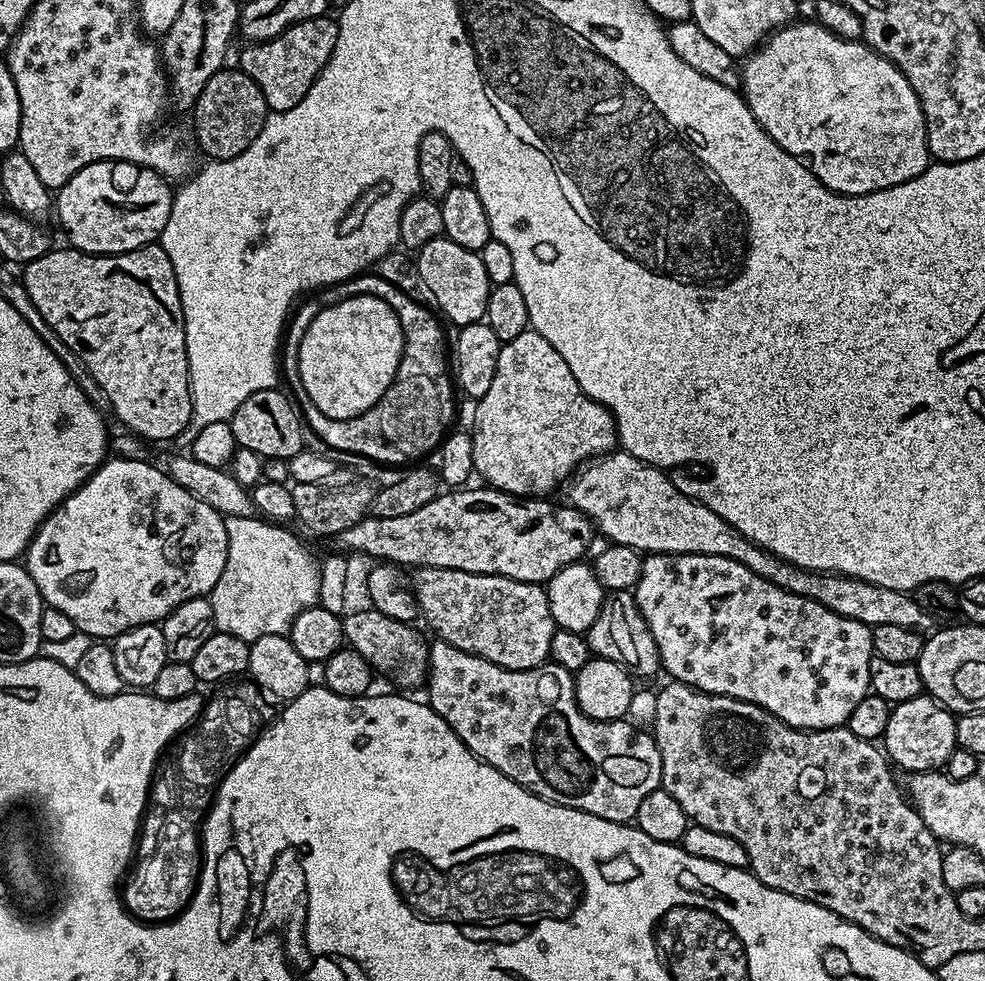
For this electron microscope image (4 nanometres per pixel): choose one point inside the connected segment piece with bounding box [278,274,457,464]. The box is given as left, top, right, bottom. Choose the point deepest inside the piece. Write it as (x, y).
(413, 417)

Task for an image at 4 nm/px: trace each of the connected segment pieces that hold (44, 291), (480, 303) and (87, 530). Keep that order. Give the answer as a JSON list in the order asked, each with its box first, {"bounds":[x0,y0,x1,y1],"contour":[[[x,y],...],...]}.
[{"bounds":[22,242,192,442],"contour":[[[153,242],[117,256],[96,256],[71,246],[63,247],[53,247],[42,258],[23,265],[22,281],[31,302],[54,333],[85,364],[104,391],[106,404],[129,433],[148,442],[172,440],[182,435],[192,424],[192,391],[188,381],[182,302],[174,266],[170,266],[166,250]]]},{"bounds":[415,235,494,329],"contour":[[[442,235],[426,242],[415,256],[416,272],[425,290],[432,295],[431,303],[449,325],[456,324],[457,329],[462,329],[467,324],[478,324],[484,320],[486,302],[494,286],[490,278],[486,278],[486,266],[482,266],[480,253],[466,250],[466,246],[458,246],[458,242]]]},{"bounds":[26,458,227,642],"contour":[[[108,458],[105,459],[104,463],[101,464],[100,469],[95,472],[93,476],[86,481],[86,483],[80,487],[78,490],[74,490],[67,496],[66,499],[59,504],[55,510],[52,511],[48,517],[40,524],[39,530],[37,530],[36,535],[33,536],[32,540],[28,544],[28,550],[26,553],[26,567],[30,578],[34,578],[34,586],[38,586],[40,591],[40,597],[44,599],[45,605],[47,607],[53,608],[54,610],[62,610],[62,614],[66,614],[69,618],[76,624],[76,630],[78,632],[84,632],[88,636],[95,638],[100,642],[108,642],[113,638],[122,635],[126,630],[131,628],[137,628],[143,624],[160,624],[172,611],[178,606],[182,606],[182,602],[190,602],[194,598],[199,596],[207,597],[210,592],[214,590],[215,583],[218,582],[218,578],[222,575],[222,570],[226,566],[227,558],[227,534],[226,526],[224,525],[225,517],[221,516],[219,512],[215,512],[210,506],[206,506],[206,502],[198,502],[198,498],[194,498],[194,494],[190,494],[189,490],[183,489],[178,482],[171,479],[167,471],[163,467],[155,468],[154,463],[149,461],[134,461],[134,460],[123,460],[119,458]]]}]

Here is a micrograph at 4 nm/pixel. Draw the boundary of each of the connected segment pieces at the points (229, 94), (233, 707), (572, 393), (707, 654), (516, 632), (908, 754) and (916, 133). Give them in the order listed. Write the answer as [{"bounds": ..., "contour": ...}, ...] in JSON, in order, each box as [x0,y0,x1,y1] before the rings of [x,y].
[{"bounds":[191,66,269,160],"contour":[[[225,66],[202,86],[202,94],[198,94],[196,103],[191,109],[192,124],[196,127],[196,140],[200,143],[199,151],[213,160],[229,160],[238,158],[254,138],[262,130],[269,114],[266,98],[262,98],[262,90],[239,67]]]},{"bounds":[122,682,273,922],"contour":[[[251,682],[240,683],[225,683],[206,700],[194,726],[175,741],[176,753],[154,773],[150,806],[143,809],[134,859],[122,884],[124,907],[141,922],[175,920],[192,901],[202,867],[201,825],[213,802],[209,793],[273,719],[268,697]]]},{"bounds":[470,330,617,498],"contour":[[[531,330],[518,334],[518,338],[501,343],[500,353],[498,354],[498,367],[494,369],[494,382],[490,382],[490,390],[486,390],[486,394],[482,394],[482,398],[475,401],[476,417],[472,420],[472,428],[470,427],[470,435],[472,437],[472,445],[474,446],[474,472],[477,477],[481,476],[483,483],[490,488],[496,488],[500,492],[509,492],[512,496],[521,498],[544,498],[552,492],[556,487],[563,485],[583,465],[585,462],[597,457],[605,455],[617,447],[616,423],[612,415],[607,412],[598,402],[594,402],[582,390],[582,386],[578,386],[578,378],[574,378],[574,374],[570,374],[570,366],[566,366],[566,361],[562,359],[562,354],[558,354],[558,350],[554,350],[554,346],[550,346],[550,342],[546,342],[546,338],[542,338],[542,334]]]},{"bounds":[634,552,873,730],"contour":[[[658,552],[648,554],[643,557],[640,566],[640,577],[634,589],[636,597],[636,605],[638,610],[642,610],[642,618],[646,618],[646,622],[650,626],[650,634],[654,634],[654,642],[658,646],[658,654],[660,655],[660,667],[666,673],[669,672],[671,679],[678,684],[689,684],[691,688],[697,688],[700,692],[709,692],[715,696],[729,696],[735,700],[742,702],[750,702],[758,705],[759,708],[765,708],[770,714],[774,714],[782,722],[786,722],[791,728],[807,728],[808,730],[822,730],[823,728],[838,728],[847,725],[850,714],[854,714],[854,706],[858,706],[858,702],[862,702],[862,698],[870,695],[870,661],[873,658],[872,650],[872,629],[868,625],[858,622],[854,618],[846,618],[842,614],[834,614],[834,610],[830,610],[826,606],[822,606],[822,602],[814,602],[805,596],[794,594],[790,590],[782,590],[782,586],[774,586],[774,582],[770,582],[766,578],[762,578],[758,574],[754,574],[754,570],[750,570],[746,566],[742,566],[742,562],[734,562],[730,558],[722,558],[721,556],[707,556],[706,554],[674,554],[668,552]]]},{"bounds":[410,568,557,670],"contour":[[[416,568],[413,573],[410,583],[416,594],[423,623],[428,623],[436,631],[435,635],[450,642],[450,646],[458,646],[458,650],[486,658],[486,662],[494,662],[506,670],[538,668],[551,657],[550,642],[557,627],[550,614],[548,593],[541,585],[518,582],[505,576],[474,574],[449,568]]]},{"bounds":[882,694,956,774],"contour":[[[921,694],[892,708],[882,737],[882,748],[889,761],[904,774],[935,772],[947,765],[956,747],[956,716],[933,696]]]},{"bounds":[742,19,930,196],"contour":[[[811,19],[802,20],[777,28],[743,61],[742,95],[747,100],[748,108],[754,114],[754,118],[762,126],[762,130],[766,130],[766,134],[770,134],[770,138],[774,138],[774,142],[778,142],[782,150],[801,160],[831,192],[840,192],[844,196],[861,196],[881,192],[890,186],[898,186],[898,182],[910,182],[910,178],[918,178],[918,174],[922,174],[922,170],[926,170],[930,163],[928,135],[918,94],[914,94],[902,70],[898,70],[898,66],[894,66],[886,57],[860,40],[843,40],[838,38],[838,34],[830,34],[830,30],[826,30],[818,22],[813,22]]]}]

